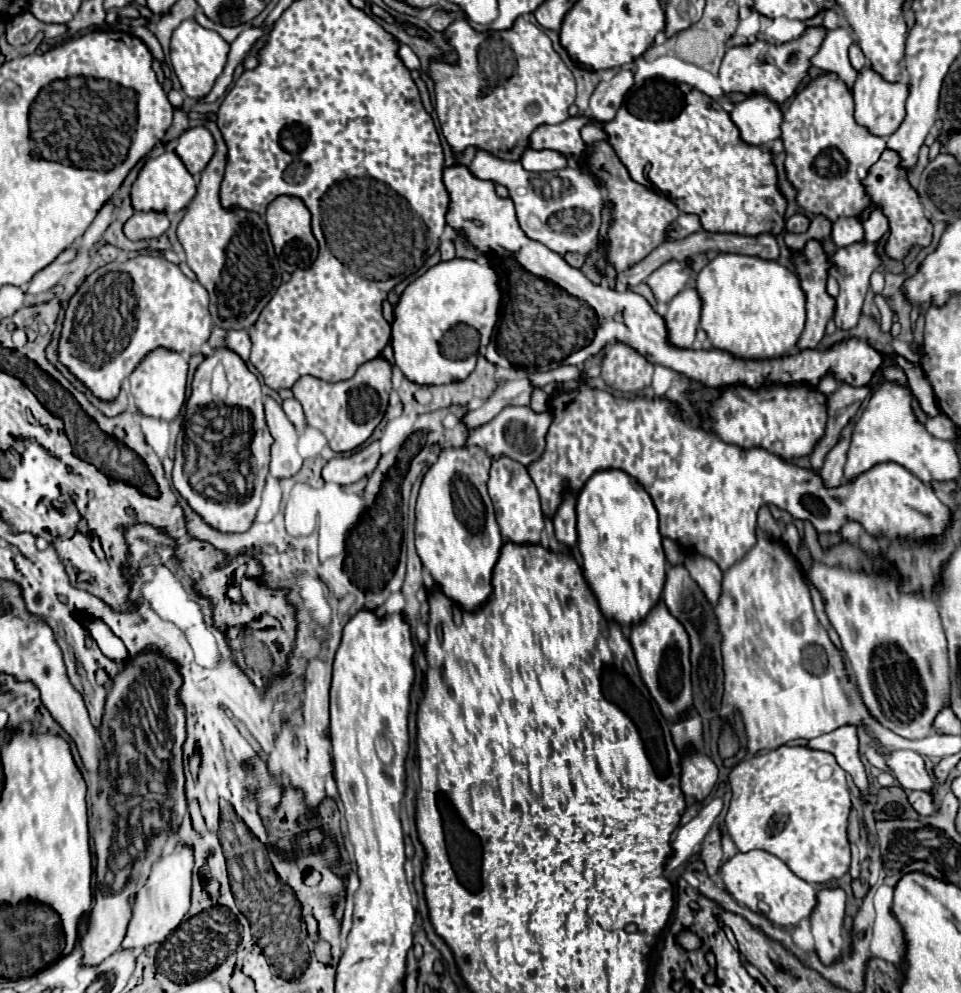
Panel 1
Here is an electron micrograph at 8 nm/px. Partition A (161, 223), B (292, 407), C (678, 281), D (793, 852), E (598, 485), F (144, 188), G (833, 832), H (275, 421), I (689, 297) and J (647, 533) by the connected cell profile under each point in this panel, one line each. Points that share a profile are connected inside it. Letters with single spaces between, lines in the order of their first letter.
A
B
C
D G
E J
F
H
I

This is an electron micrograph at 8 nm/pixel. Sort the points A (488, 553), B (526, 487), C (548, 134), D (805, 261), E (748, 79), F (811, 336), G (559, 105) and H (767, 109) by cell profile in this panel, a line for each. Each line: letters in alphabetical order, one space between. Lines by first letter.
A
B
C
D F
E
G
H

